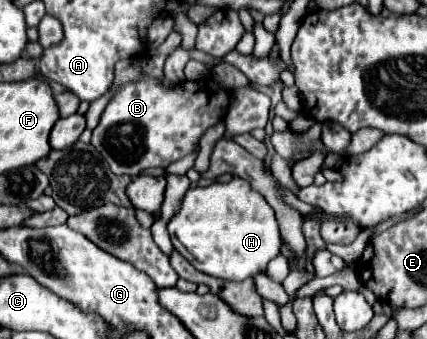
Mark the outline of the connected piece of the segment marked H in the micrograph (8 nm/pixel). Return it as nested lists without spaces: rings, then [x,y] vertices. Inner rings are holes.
[[[244,178],[190,188],[182,198],[180,212],[170,220],[168,232],[172,246],[196,270],[232,282],[242,282],[264,272],[282,246],[272,206]]]

